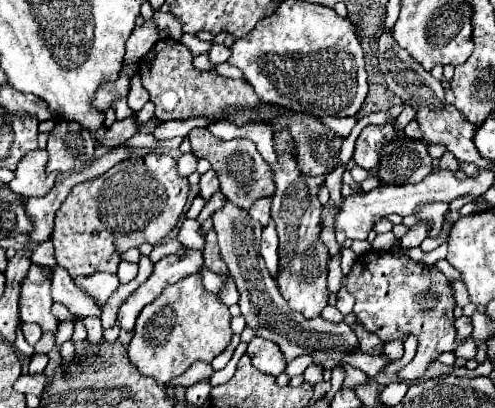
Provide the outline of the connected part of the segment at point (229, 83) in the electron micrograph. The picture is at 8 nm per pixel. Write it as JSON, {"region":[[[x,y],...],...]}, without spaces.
{"region":[[[170,37],[166,39],[160,39],[152,51],[142,57],[142,61],[138,63],[138,73],[140,73],[140,79],[142,79],[142,85],[144,89],[150,93],[150,101],[156,105],[156,111],[154,111],[154,117],[158,121],[170,121],[170,119],[188,119],[188,117],[198,117],[198,115],[206,115],[206,117],[214,117],[214,115],[220,115],[224,111],[230,111],[234,107],[242,107],[242,113],[232,113],[228,119],[236,125],[246,125],[246,123],[258,123],[262,119],[258,119],[254,115],[254,111],[264,103],[262,99],[258,99],[254,95],[254,89],[244,83],[242,79],[228,79],[228,77],[220,77],[216,75],[214,71],[206,73],[206,71],[198,71],[194,65],[192,65],[192,53],[188,51],[188,47],[184,47],[180,41],[174,41]]]}

